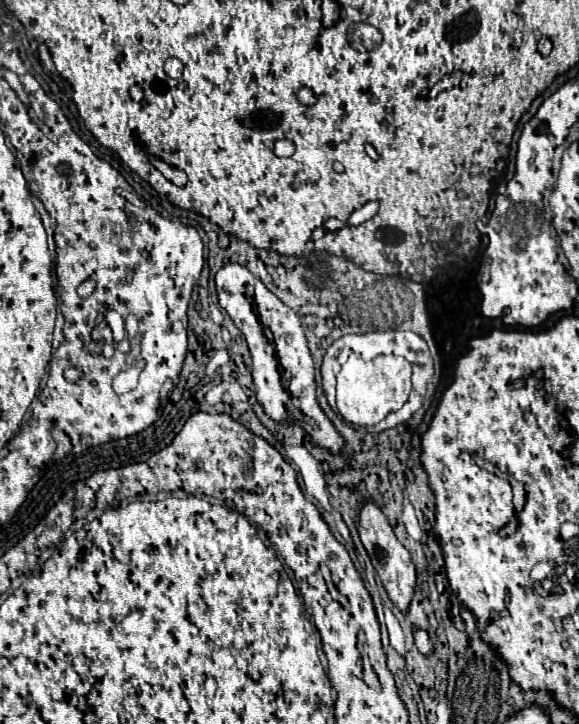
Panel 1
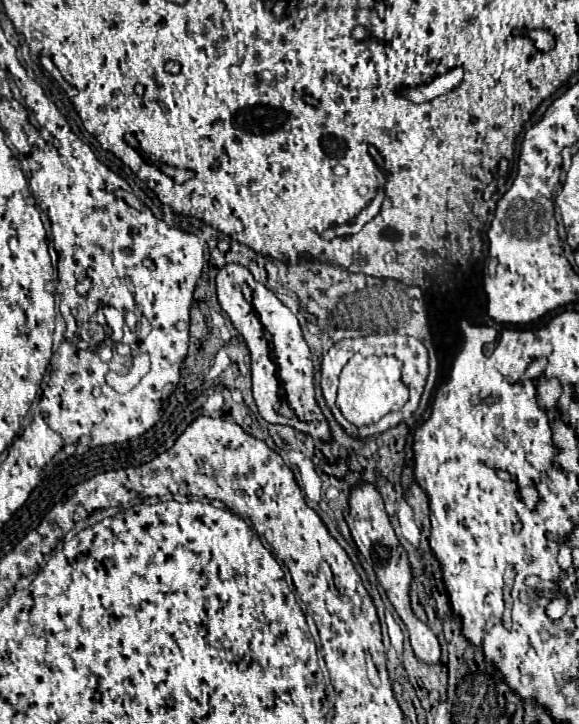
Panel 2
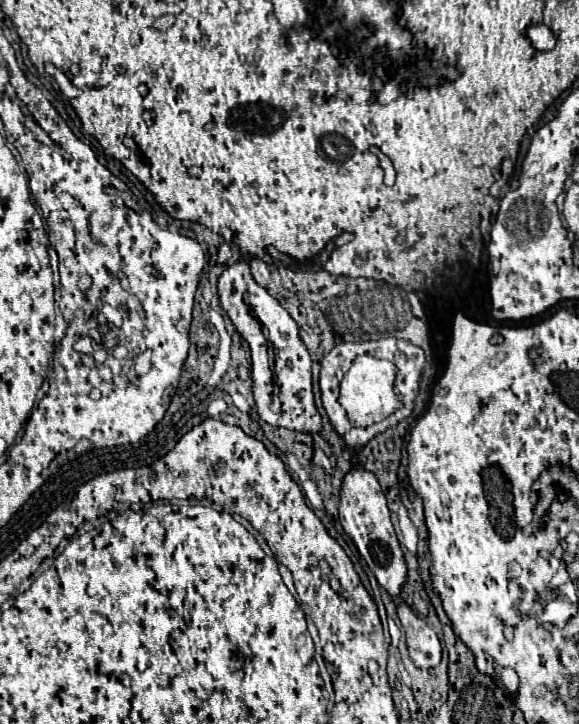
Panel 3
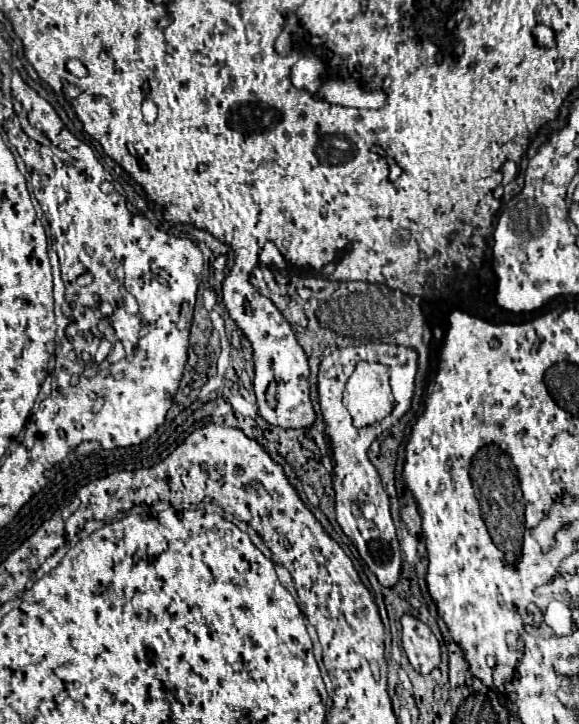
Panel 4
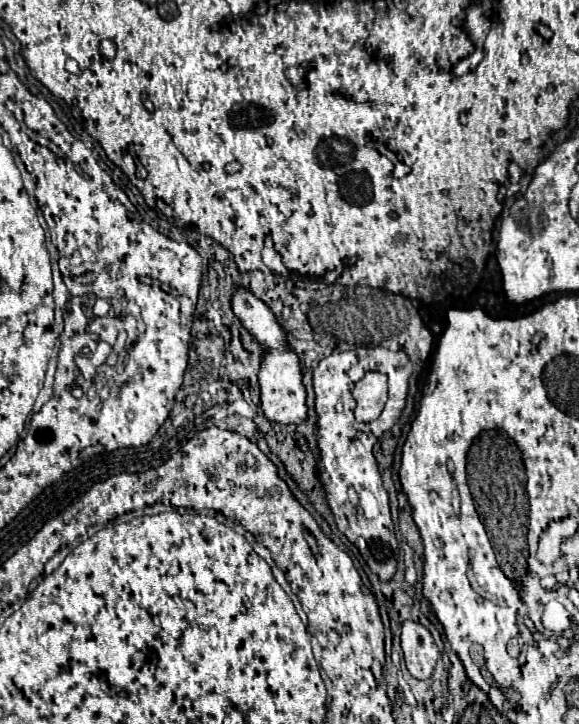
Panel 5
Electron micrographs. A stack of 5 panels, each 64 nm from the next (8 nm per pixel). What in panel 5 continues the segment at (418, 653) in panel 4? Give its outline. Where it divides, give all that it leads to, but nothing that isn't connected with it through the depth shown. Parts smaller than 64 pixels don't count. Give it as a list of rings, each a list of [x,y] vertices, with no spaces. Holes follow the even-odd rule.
[[[412,620],[402,624],[402,652],[408,672],[416,680],[426,680],[432,676],[432,670],[438,660],[438,648],[430,632]]]

